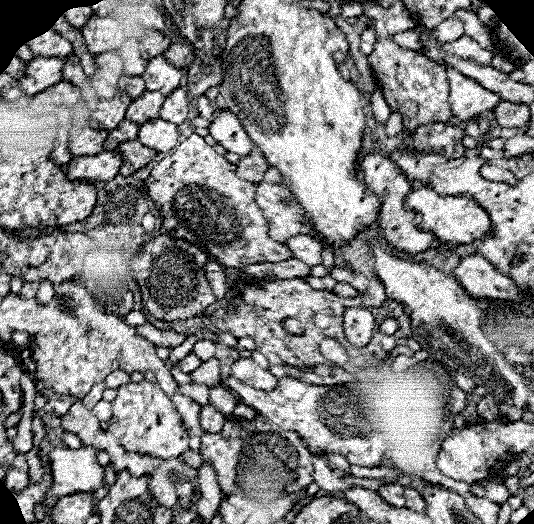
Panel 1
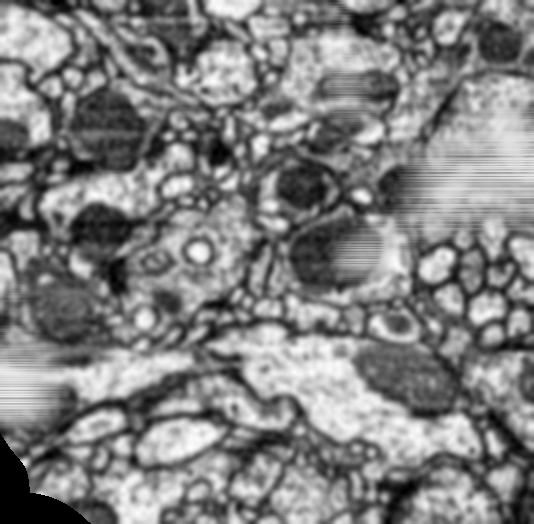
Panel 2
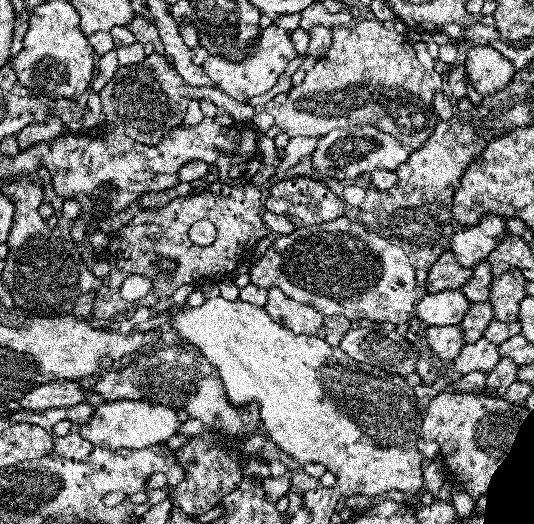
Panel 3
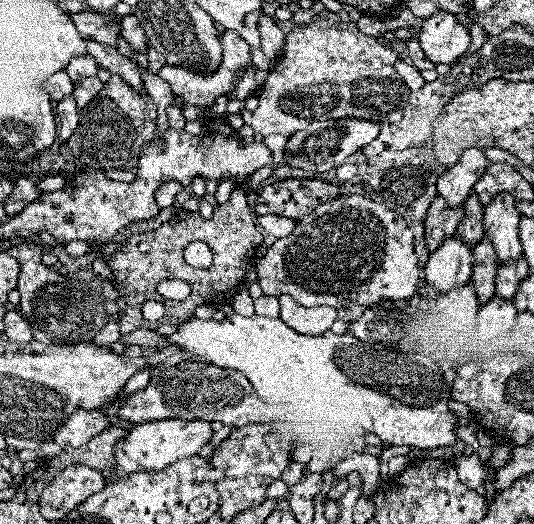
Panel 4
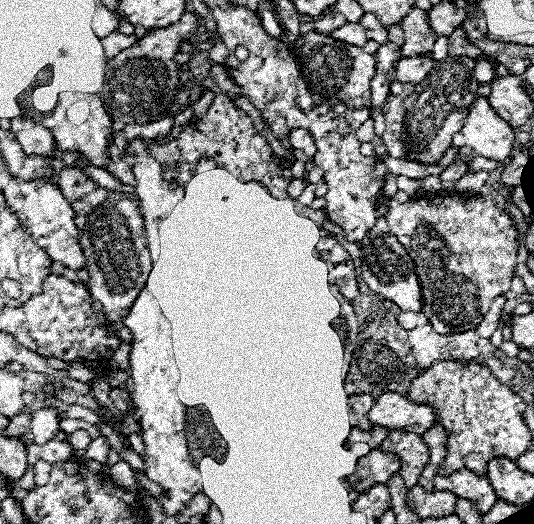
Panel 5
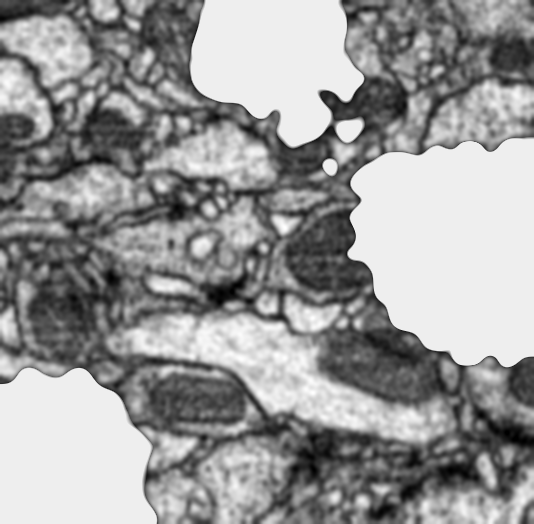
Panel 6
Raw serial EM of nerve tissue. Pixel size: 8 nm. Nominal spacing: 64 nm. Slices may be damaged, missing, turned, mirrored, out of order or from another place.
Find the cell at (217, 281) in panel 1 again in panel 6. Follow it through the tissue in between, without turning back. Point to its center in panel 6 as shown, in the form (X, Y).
(284, 224)

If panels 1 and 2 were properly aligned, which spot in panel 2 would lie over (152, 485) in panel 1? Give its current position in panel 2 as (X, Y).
(173, 35)

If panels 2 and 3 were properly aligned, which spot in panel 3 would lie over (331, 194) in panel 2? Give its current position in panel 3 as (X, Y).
(335, 209)

